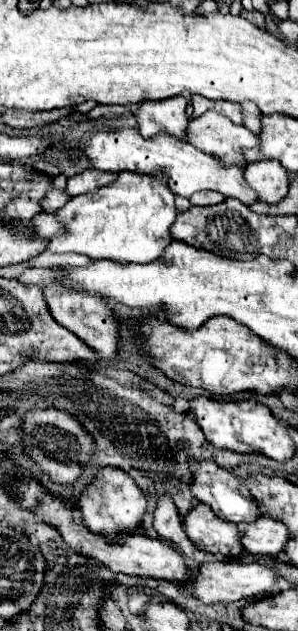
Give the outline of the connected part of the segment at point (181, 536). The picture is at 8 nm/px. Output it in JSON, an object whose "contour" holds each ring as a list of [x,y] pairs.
{"contour":[[[160,497],[156,511],[154,511],[154,529],[156,533],[174,543],[176,547],[180,547],[180,551],[192,559],[194,563],[202,565],[202,563],[214,563],[214,561],[276,561],[278,557],[262,557],[262,555],[250,555],[250,553],[242,553],[242,557],[214,557],[210,553],[202,553],[198,547],[192,545],[192,541],[186,537],[186,533],[182,531],[182,517],[172,501],[172,497]]]}

